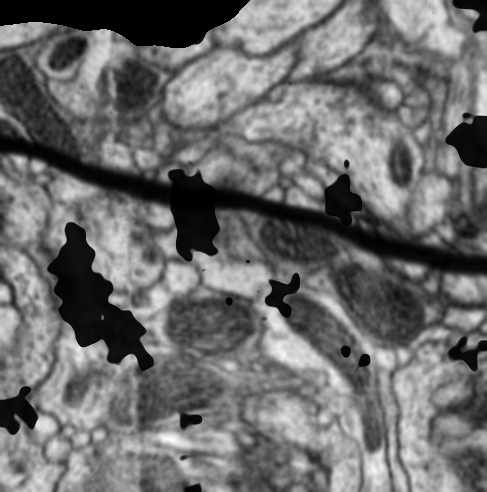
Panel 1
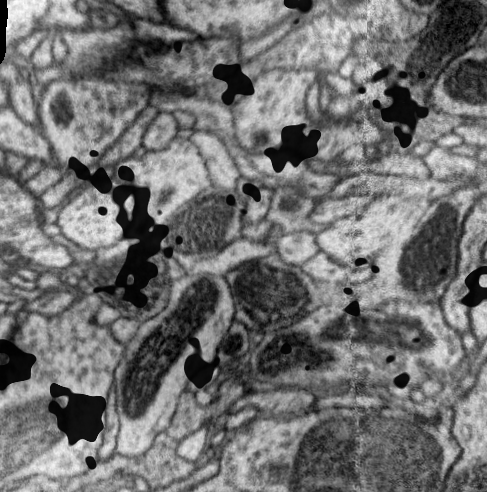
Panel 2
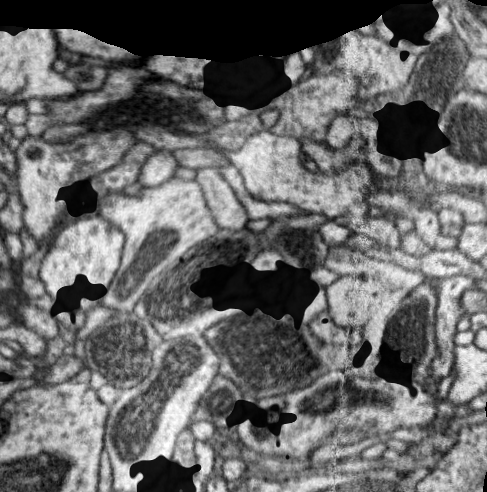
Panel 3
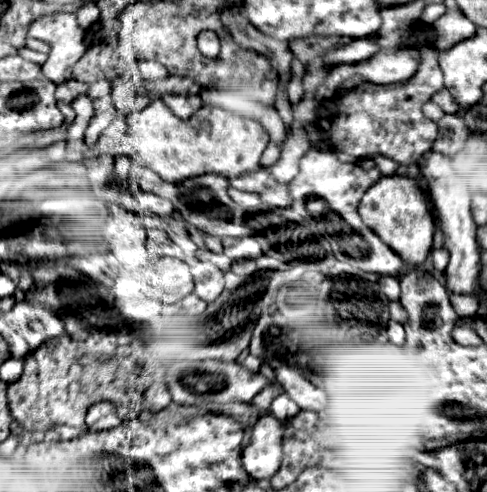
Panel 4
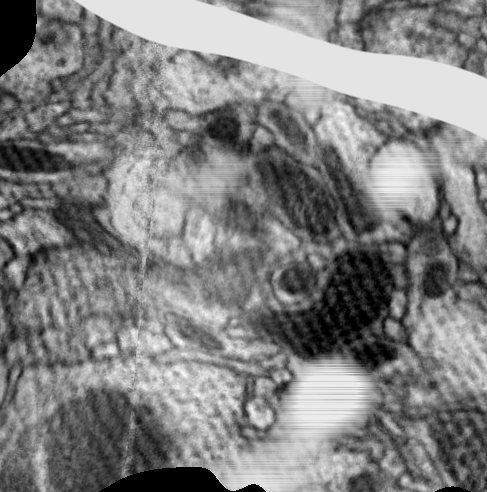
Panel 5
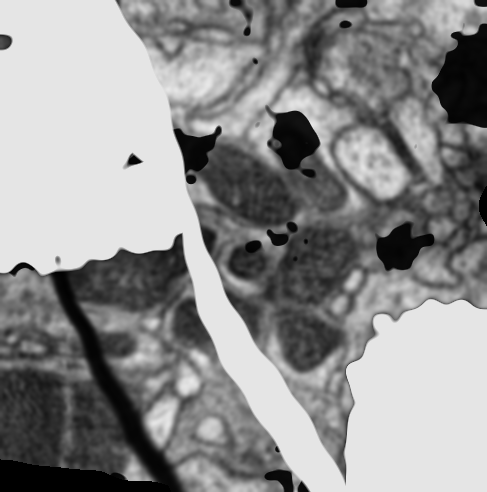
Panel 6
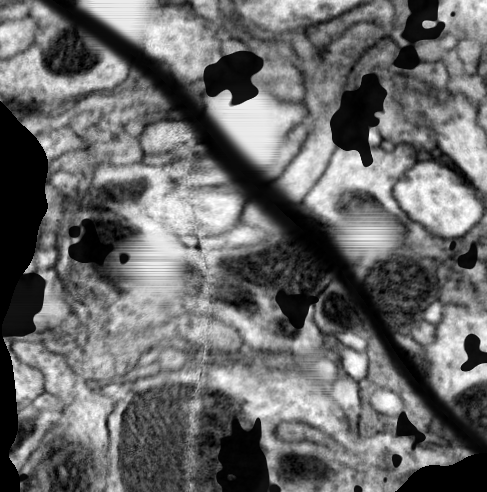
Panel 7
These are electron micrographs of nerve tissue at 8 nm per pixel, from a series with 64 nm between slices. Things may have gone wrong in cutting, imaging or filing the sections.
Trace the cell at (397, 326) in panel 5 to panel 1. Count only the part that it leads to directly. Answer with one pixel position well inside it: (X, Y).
(385, 358)

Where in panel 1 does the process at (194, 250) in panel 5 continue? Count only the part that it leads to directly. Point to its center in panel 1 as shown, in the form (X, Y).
(180, 278)

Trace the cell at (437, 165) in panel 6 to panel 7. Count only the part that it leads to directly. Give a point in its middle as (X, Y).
(457, 131)

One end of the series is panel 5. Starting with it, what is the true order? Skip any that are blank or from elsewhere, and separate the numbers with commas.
5, 4, 6, 7, 3, 2, 1

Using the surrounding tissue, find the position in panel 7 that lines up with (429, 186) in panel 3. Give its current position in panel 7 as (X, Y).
(118, 90)

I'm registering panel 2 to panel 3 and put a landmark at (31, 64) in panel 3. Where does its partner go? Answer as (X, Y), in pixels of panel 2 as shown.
(54, 0)

